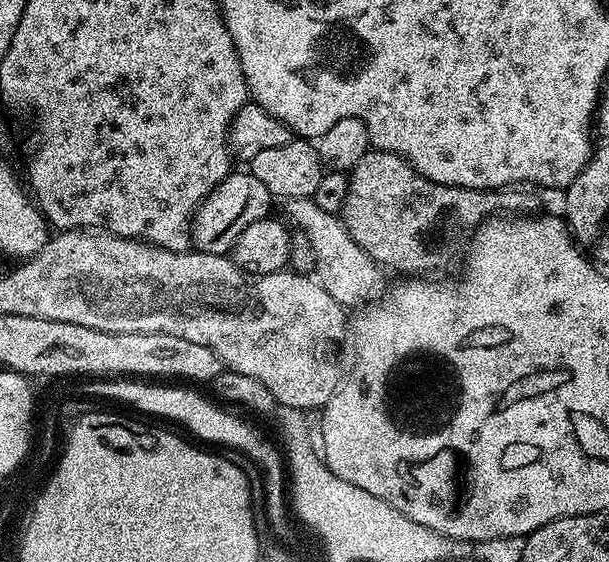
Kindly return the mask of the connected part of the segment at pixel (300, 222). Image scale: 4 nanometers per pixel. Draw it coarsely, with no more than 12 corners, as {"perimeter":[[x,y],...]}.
{"perimeter":[[310,197],[289,202],[314,276],[344,307],[383,296],[384,270]]}

